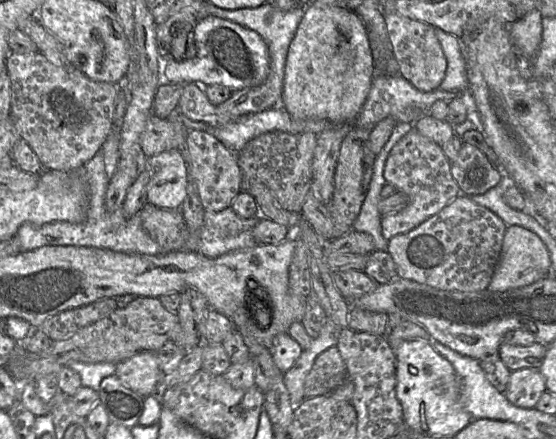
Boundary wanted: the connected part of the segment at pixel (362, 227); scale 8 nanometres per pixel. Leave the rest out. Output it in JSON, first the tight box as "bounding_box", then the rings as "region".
{"bounding_box":[353,122,413,251],"region":[[[398,122],[389,139],[377,154],[367,195],[353,223],[354,230],[368,233],[373,237],[375,250],[387,251],[388,246],[388,241],[381,233],[382,215],[378,210],[378,204],[382,199],[381,190],[388,184],[383,176],[385,163],[394,145],[412,130],[413,125],[408,122]]]}

